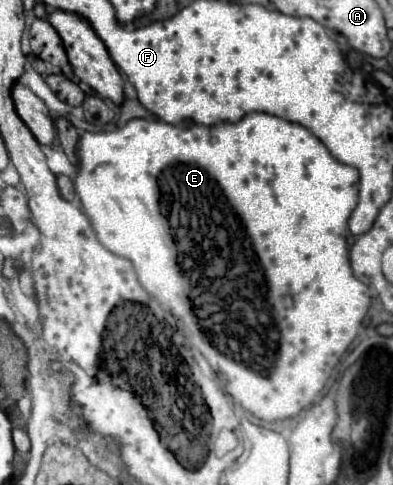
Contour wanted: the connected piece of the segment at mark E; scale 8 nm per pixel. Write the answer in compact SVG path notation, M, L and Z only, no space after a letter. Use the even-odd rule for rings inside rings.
M250 113L238 123L218 123L214 127L194 123L178 127L156 119L132 119L122 129L110 133L82 133L74 187L84 213L94 225L98 241L114 255L132 261L142 287L176 319L186 343L196 347L208 359L224 389L240 407L262 421L282 421L296 417L302 409L314 403L336 363L356 337L370 307L370 289L354 277L348 259L348 219L358 203L358 171L354 167L338 163L322 141L318 141L318 137L314 137L306 127L268 113ZM202 279L208 281L204 291Z

